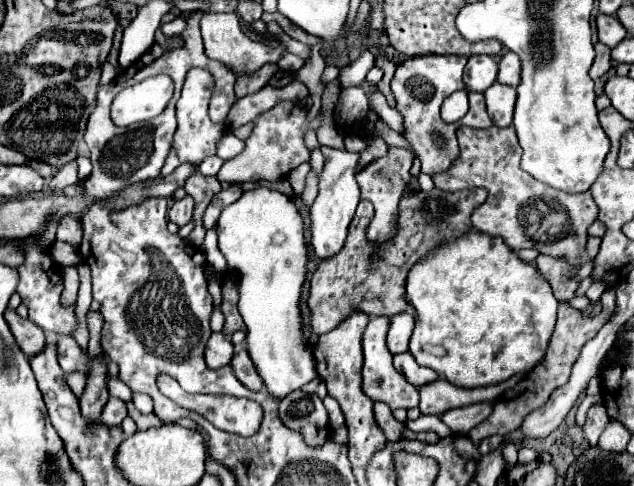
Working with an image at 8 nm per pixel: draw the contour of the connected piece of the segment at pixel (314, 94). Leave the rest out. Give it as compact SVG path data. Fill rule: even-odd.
M316 44L310 50L309 60L296 72L296 77L308 88L313 105L308 112L308 118L312 120L317 116L322 107L321 97L326 87L326 83L321 80L326 63L320 54L322 45Z

